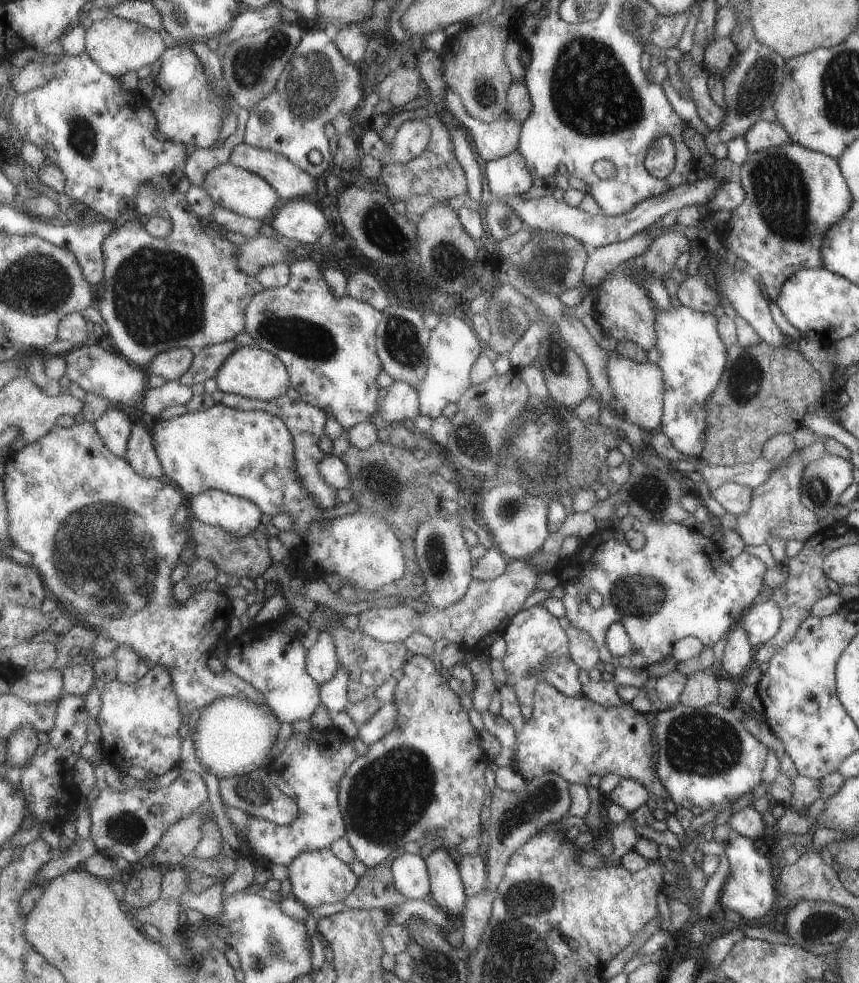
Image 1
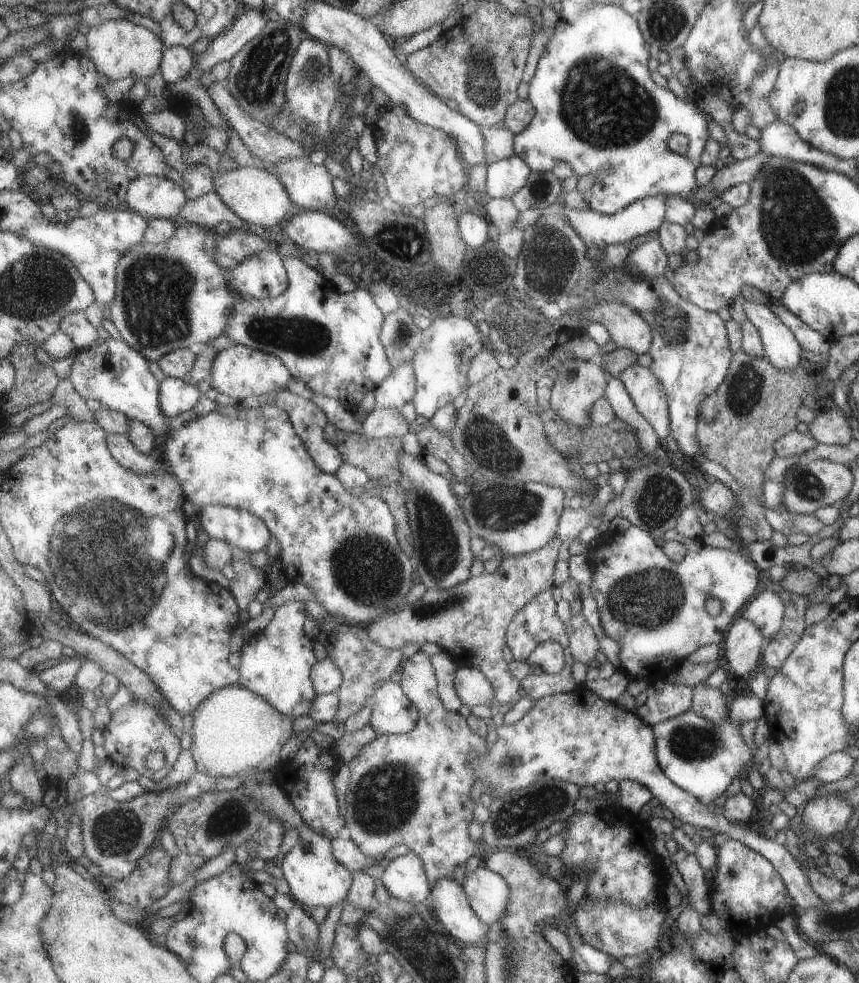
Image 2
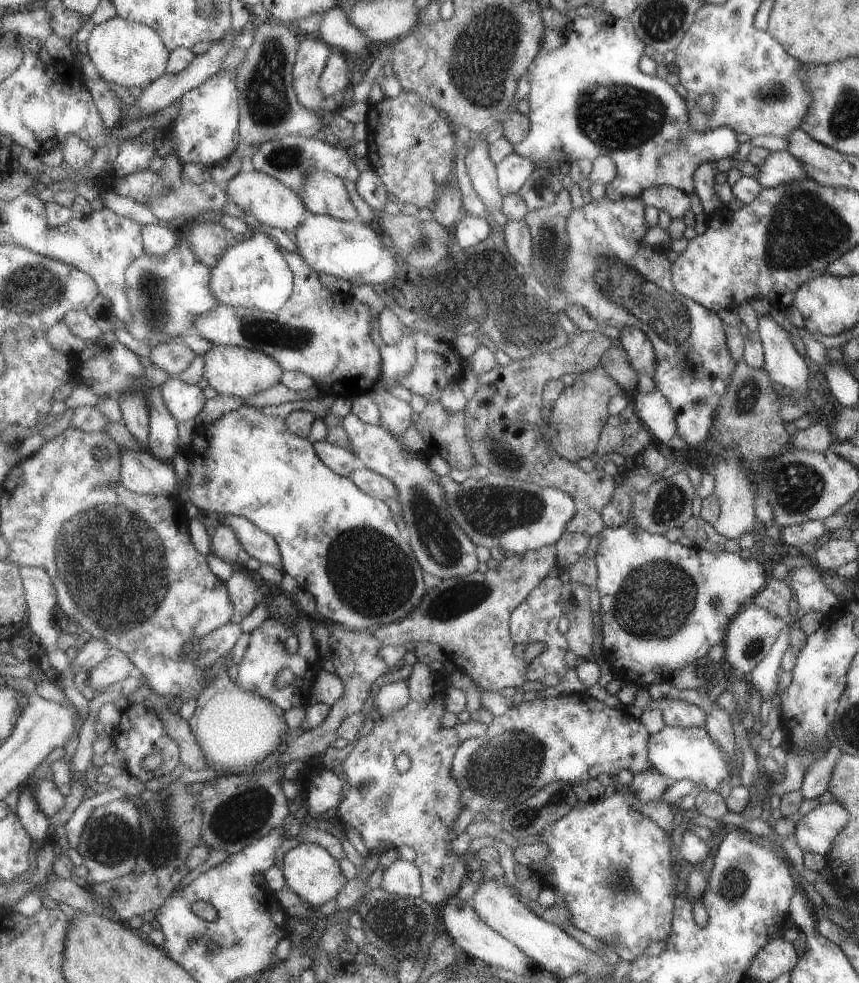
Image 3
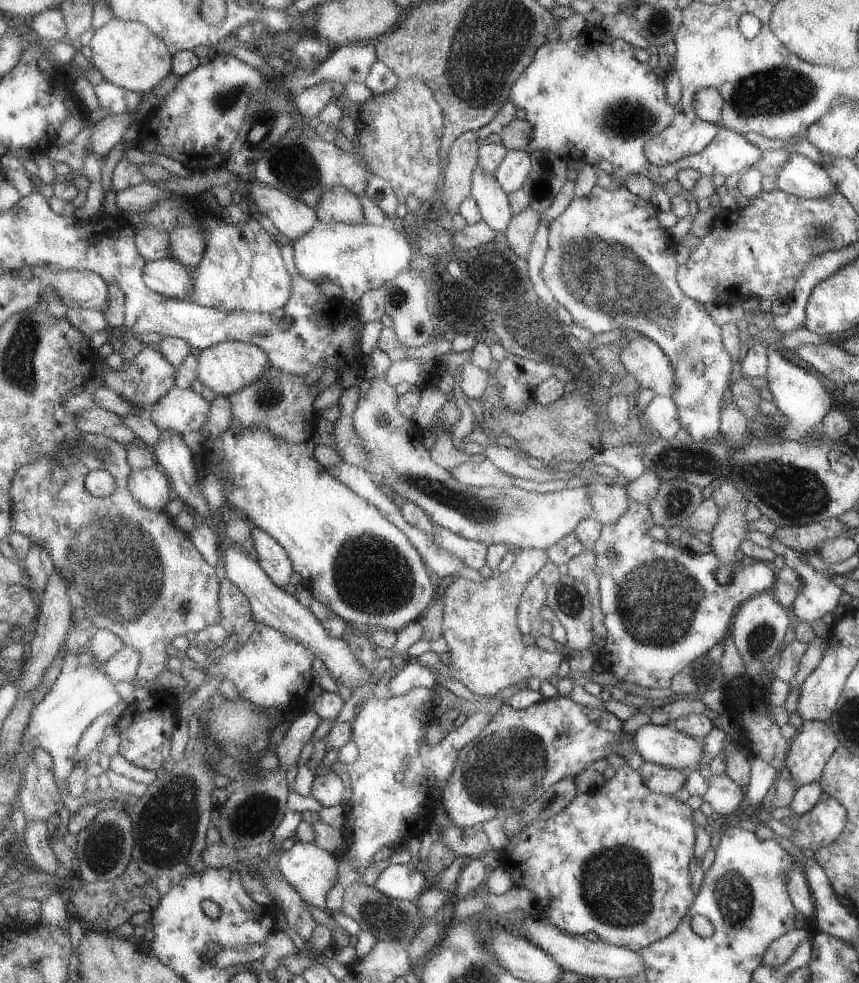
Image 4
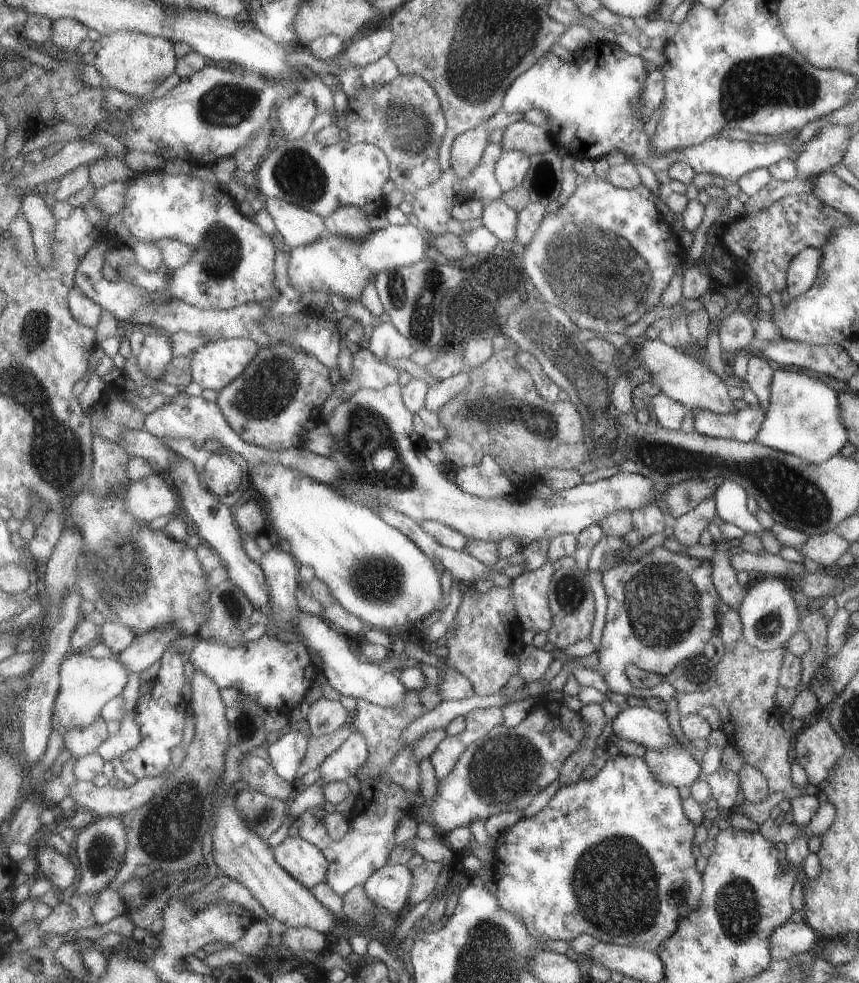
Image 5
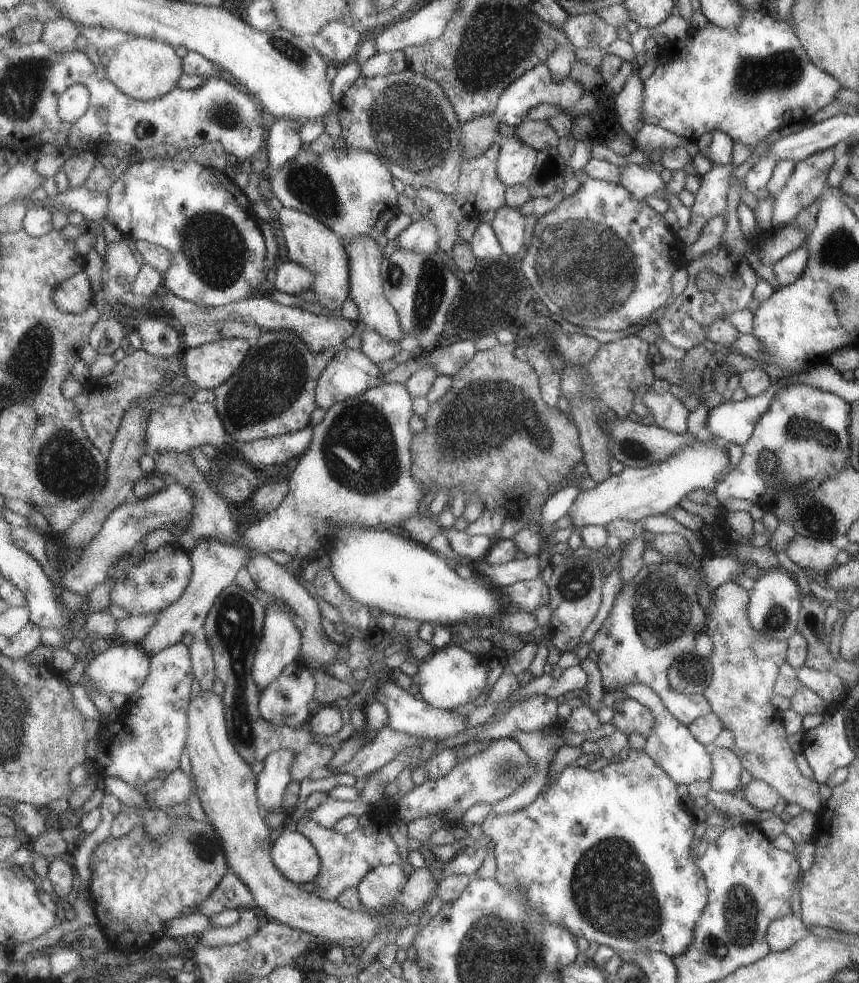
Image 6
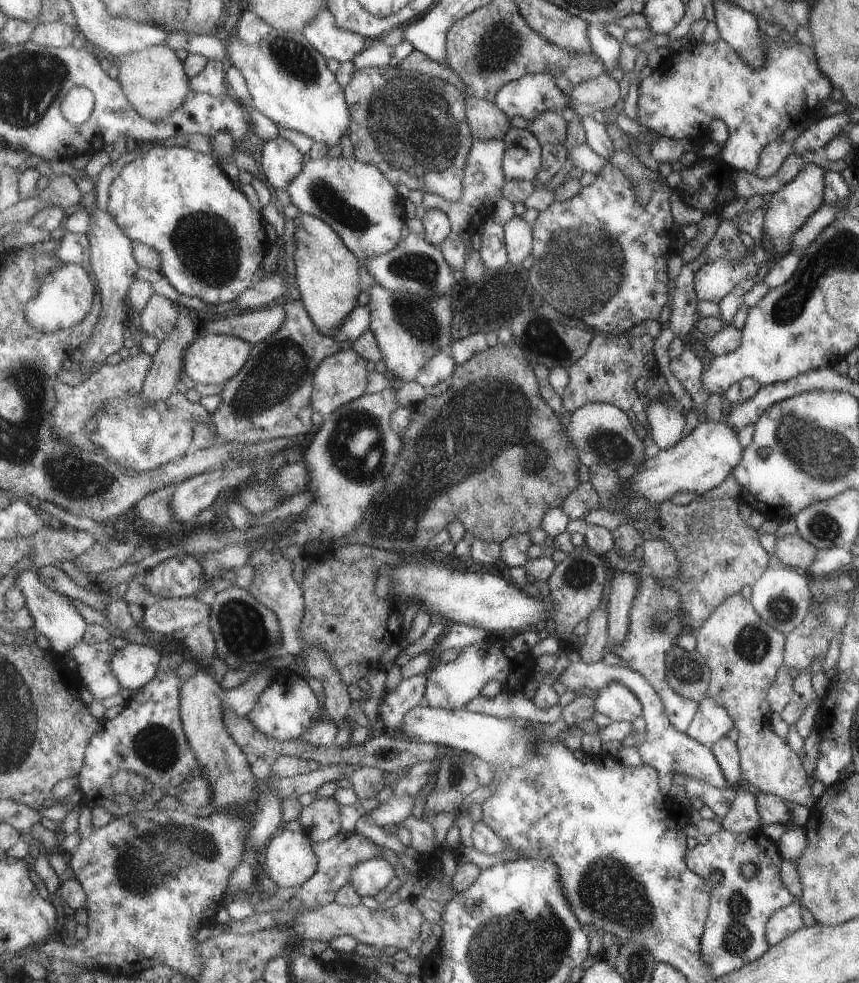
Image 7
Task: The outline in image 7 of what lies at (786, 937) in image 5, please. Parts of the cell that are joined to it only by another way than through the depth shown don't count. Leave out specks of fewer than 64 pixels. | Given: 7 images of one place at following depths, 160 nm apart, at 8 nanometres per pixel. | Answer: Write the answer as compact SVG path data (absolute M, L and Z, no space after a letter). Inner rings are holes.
M793 900L792 904L784 906L769 919L767 926L767 938L770 946L779 945L785 937L802 928L801 906L799 900Z

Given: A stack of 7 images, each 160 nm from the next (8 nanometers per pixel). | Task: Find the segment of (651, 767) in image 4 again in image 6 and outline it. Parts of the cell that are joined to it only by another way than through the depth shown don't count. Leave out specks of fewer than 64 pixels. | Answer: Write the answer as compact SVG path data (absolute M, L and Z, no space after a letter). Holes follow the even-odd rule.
M633 683L620 689L631 699L637 699L647 705L656 716L656 728L646 739L644 751L663 769L677 784L691 784L697 781L709 781L712 776L712 752L701 741L691 734L689 727L679 722L667 710L665 703L650 686Z

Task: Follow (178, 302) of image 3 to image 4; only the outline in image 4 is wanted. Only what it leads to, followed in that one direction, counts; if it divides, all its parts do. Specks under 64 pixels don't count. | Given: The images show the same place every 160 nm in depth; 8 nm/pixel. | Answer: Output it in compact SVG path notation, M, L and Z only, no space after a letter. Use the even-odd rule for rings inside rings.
M177 257L148 261L144 278L149 290L174 301L196 302L197 267L190 267Z

